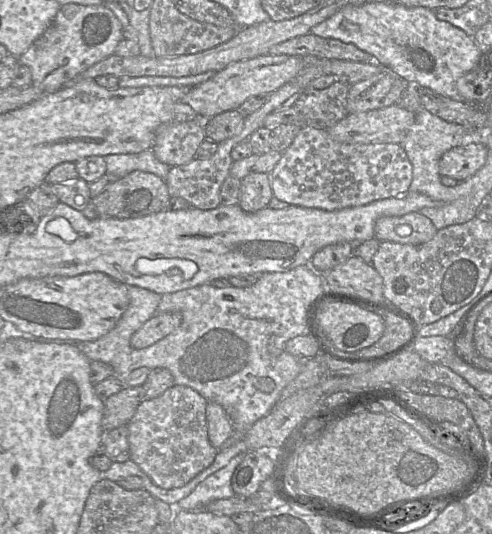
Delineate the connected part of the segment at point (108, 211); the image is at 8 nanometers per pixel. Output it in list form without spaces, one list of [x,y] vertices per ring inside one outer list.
[[[138,170],[114,179],[100,194],[93,197],[91,202],[100,218],[129,219],[169,209],[171,196],[165,180],[155,174]]]

